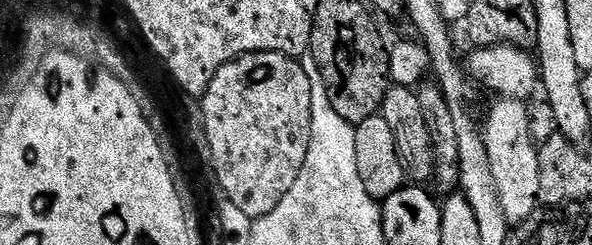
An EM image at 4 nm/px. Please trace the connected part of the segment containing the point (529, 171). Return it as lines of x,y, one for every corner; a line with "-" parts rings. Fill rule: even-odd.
505,97
493,100
488,120
482,123
486,153
490,153
490,170
494,172
494,186
498,189
498,201
502,201
502,213
506,213
506,221
510,225
519,225
525,223
542,203
538,143
532,140
529,104
525,100

